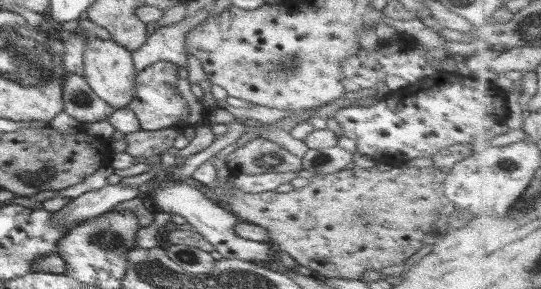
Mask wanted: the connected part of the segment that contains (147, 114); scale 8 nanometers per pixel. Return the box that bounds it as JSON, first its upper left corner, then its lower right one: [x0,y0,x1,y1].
[127,61,191,133]

